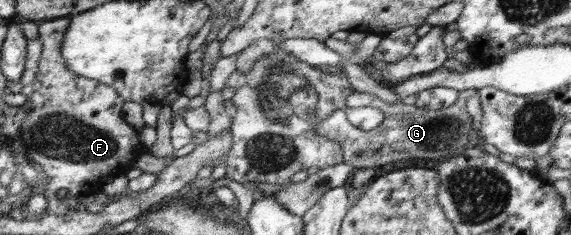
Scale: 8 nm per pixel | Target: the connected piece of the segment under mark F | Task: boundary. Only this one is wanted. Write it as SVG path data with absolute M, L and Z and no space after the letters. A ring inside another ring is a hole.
M70 16L38 22L43 47L37 71L41 86L22 105L28 112L22 120L22 141L30 159L39 163L47 175L46 185L41 188L48 205L40 213L41 218L74 212L68 199L87 193L89 185L101 177L126 174L131 163L147 151L140 143L140 131L124 119L124 101L118 92L78 75L65 63L61 50L71 22ZM59 189L68 190L64 199L56 194Z

